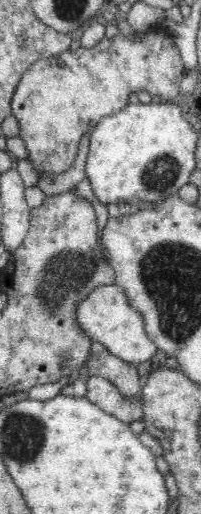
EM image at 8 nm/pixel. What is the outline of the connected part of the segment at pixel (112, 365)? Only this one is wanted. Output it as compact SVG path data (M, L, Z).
M105 348L91 355L86 364L90 376L99 376L109 380L120 391L121 396L128 399L136 397L141 391L141 379L135 366L110 355Z

